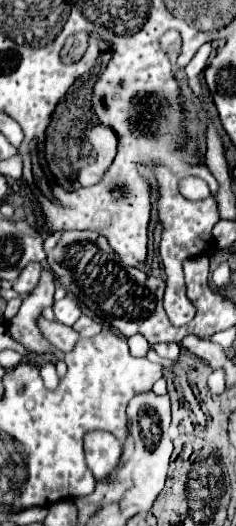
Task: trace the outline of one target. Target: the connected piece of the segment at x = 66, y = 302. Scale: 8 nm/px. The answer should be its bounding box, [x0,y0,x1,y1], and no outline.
[53,295,81,325]

